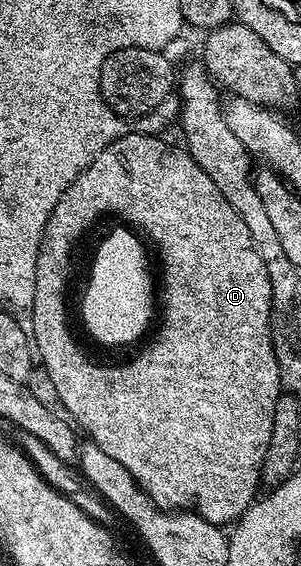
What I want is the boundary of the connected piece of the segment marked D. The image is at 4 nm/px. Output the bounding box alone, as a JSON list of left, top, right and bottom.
[30,132,282,527]

